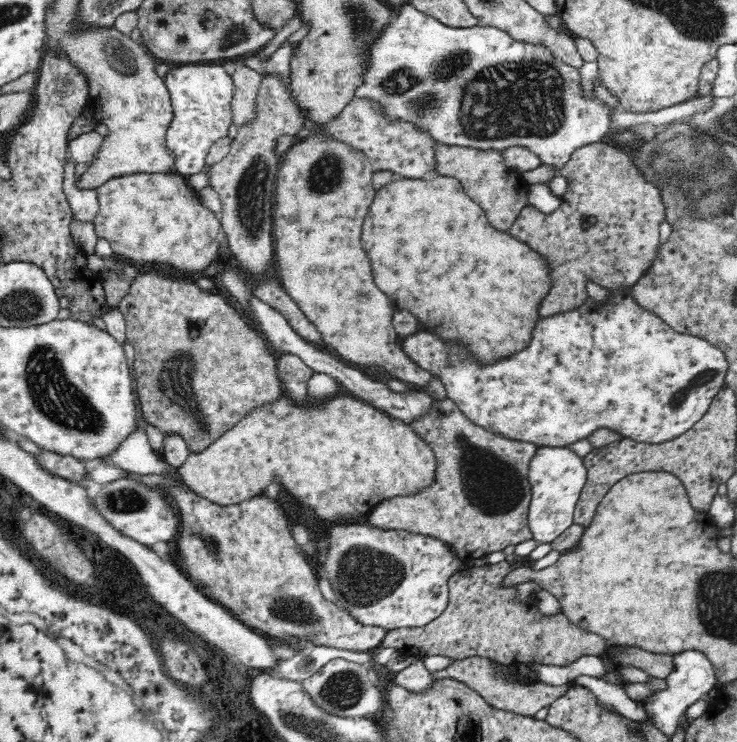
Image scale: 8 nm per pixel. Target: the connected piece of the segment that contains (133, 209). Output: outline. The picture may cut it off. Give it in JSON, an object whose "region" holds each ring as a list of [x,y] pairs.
{"region":[[[136,174],[118,178],[97,187],[100,210],[93,218],[98,236],[110,241],[114,256],[143,265],[146,262],[168,263],[184,272],[198,272],[223,254],[221,222],[212,210],[204,207],[194,190],[176,174]]]}

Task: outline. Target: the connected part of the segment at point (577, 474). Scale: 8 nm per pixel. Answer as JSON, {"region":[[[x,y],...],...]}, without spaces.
{"region":[[[569,447],[538,448],[530,464],[529,481],[532,491],[528,514],[530,530],[538,544],[552,544],[574,526],[574,512],[588,481],[588,469],[584,459]]]}

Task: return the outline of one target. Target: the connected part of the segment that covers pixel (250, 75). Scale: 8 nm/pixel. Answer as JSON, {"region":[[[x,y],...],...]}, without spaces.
{"region":[[[244,61],[235,62],[234,73],[230,77],[234,87],[231,116],[234,124],[242,126],[254,116],[253,100],[263,77]]]}

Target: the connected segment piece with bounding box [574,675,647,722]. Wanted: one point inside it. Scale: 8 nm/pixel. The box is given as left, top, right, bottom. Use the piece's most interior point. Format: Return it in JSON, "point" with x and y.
{"point":[614,696]}

